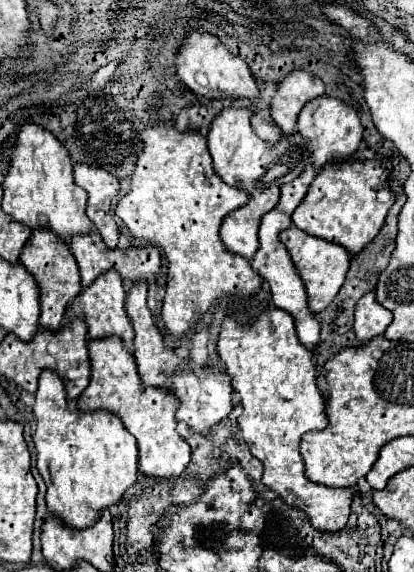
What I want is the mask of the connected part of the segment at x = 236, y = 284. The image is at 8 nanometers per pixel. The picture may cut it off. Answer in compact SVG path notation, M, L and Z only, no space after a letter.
M154 121L142 131L142 149L136 159L130 191L118 201L116 215L126 223L128 231L146 243L162 247L168 259L166 295L162 305L162 319L170 333L182 335L182 329L190 329L202 313L208 311L220 295L252 295L260 289L262 277L250 267L250 261L230 253L220 239L220 225L228 213L248 203L248 195L238 187L228 187L214 171L210 153L206 149L206 137L198 131L178 131L170 121Z

